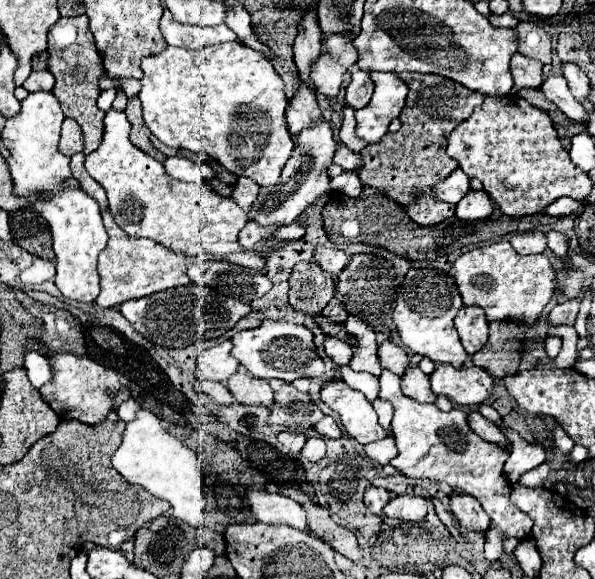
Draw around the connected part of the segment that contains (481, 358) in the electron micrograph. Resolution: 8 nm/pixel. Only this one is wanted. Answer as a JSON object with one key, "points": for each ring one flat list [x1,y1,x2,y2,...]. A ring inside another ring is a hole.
{"points":[[491,322,489,324,489,340,481,352,473,354,473,364,479,368,485,368,495,380,503,380,505,376,515,374,521,364,521,352,515,352,517,350,517,340,513,340,515,334,517,334,517,324]]}

